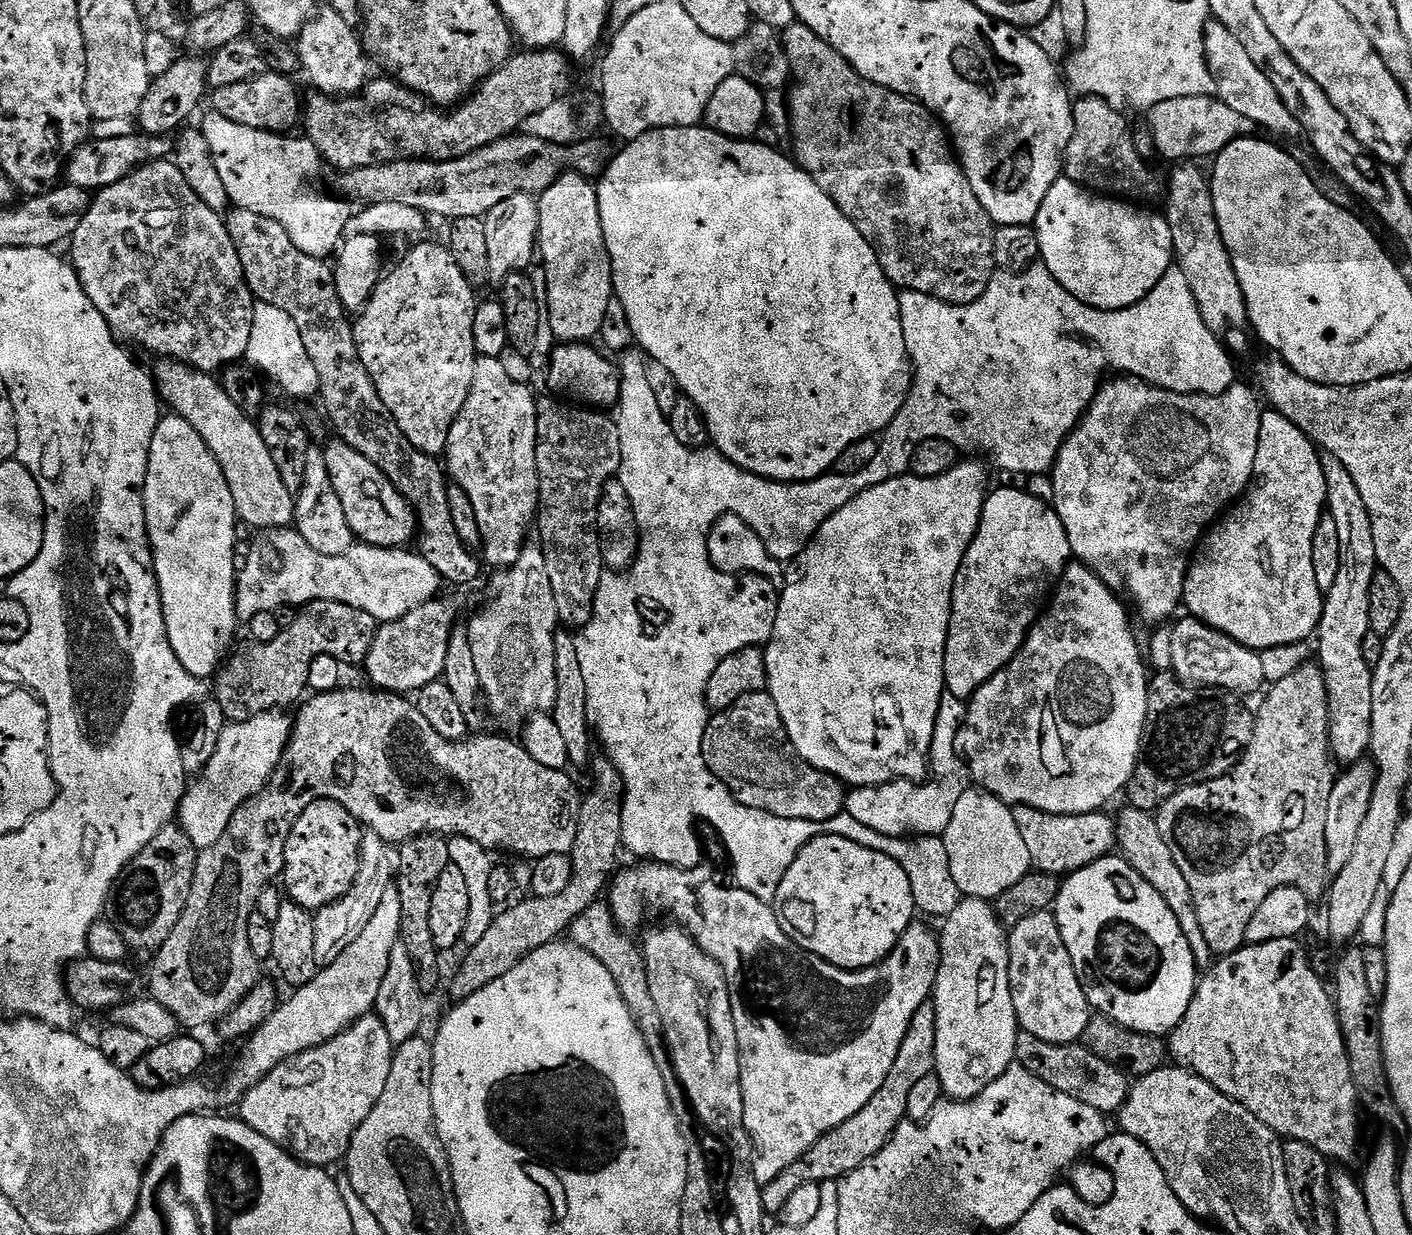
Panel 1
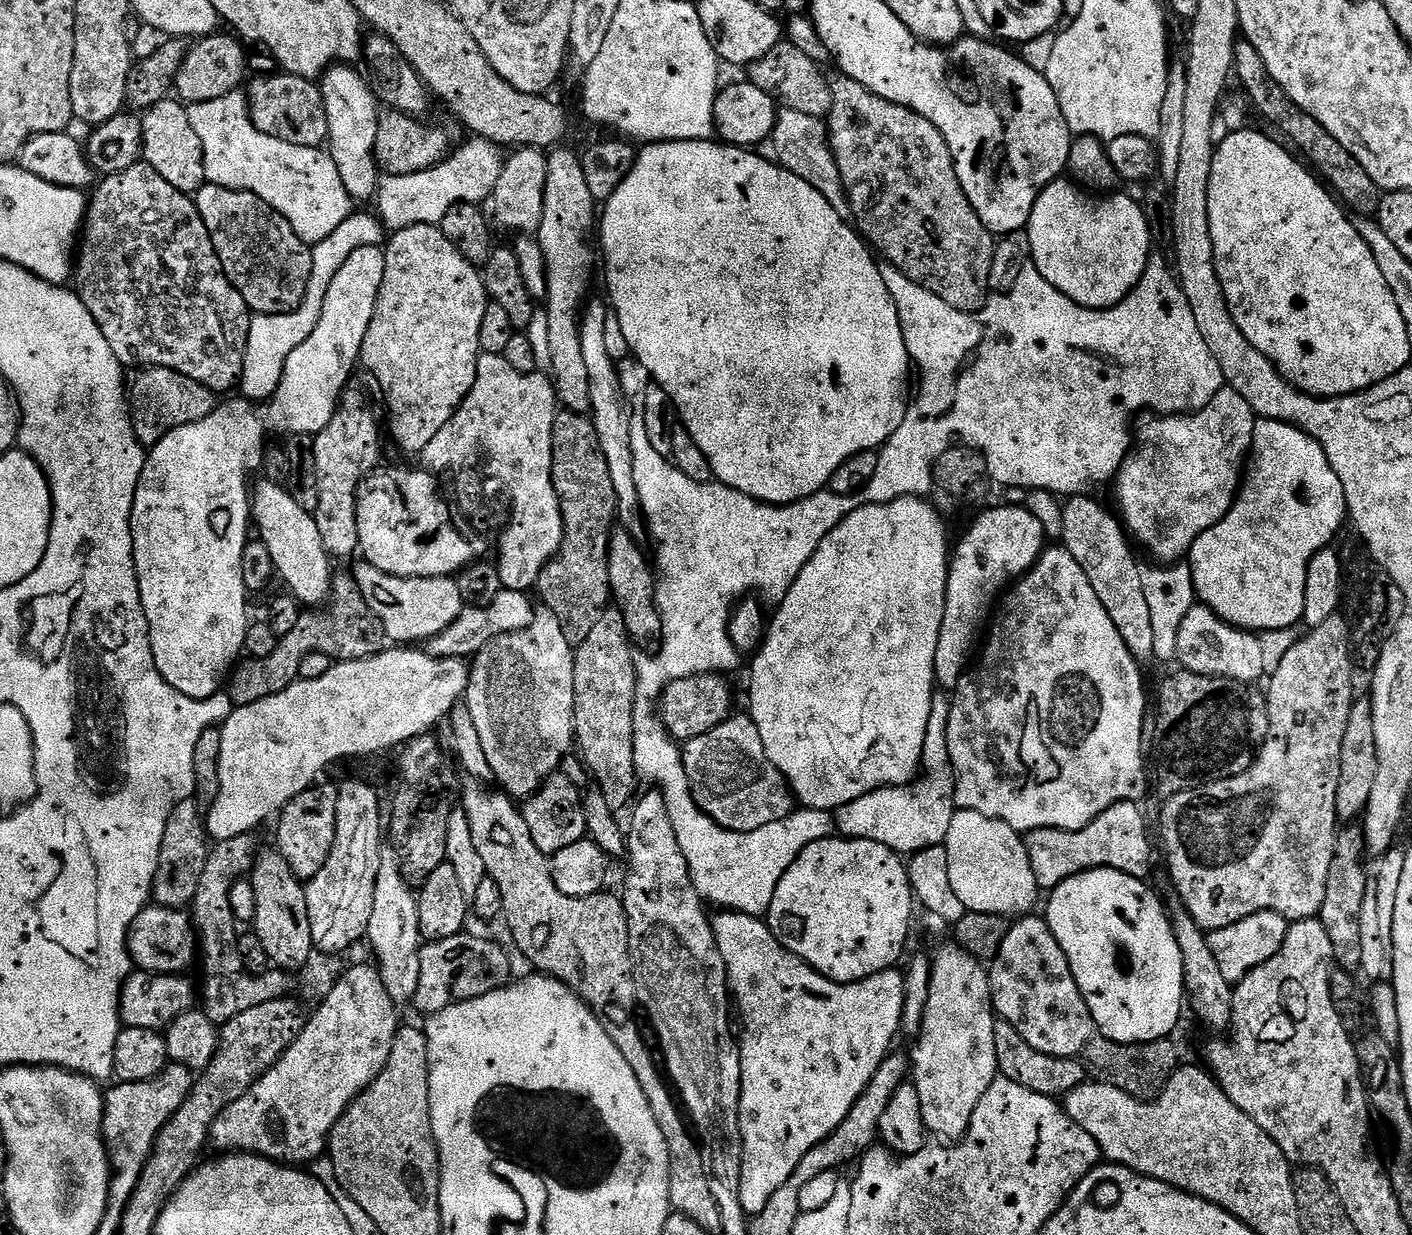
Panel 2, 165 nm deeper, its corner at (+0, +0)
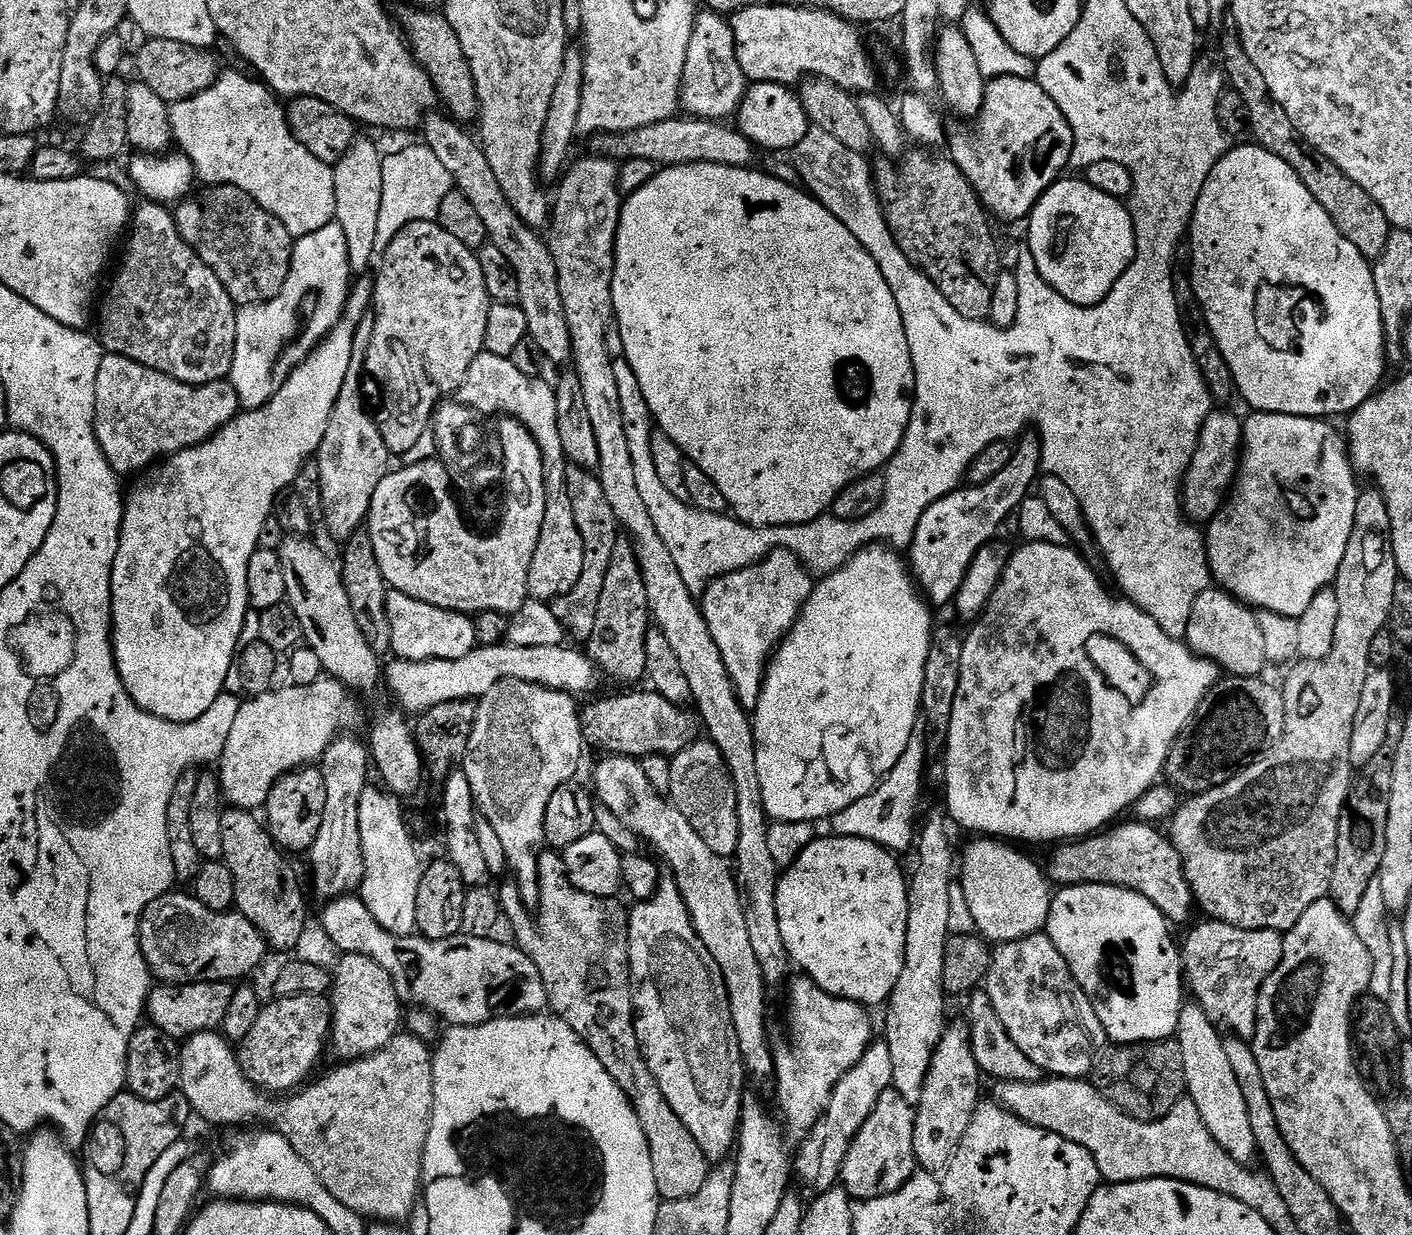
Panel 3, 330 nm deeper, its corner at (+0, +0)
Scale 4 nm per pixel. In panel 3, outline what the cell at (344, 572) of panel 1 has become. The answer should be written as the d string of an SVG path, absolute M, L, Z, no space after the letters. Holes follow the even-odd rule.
M395 590L389 591L386 612L392 627L392 652L399 659L453 660L466 658L478 647L471 615L430 606L430 602L418 602L418 598Z

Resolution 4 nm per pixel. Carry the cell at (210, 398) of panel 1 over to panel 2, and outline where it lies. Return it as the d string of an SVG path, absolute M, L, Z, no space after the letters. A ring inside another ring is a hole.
M265 479L259 483L250 496L250 520L255 531L256 528L260 531L258 539L270 552L275 575L284 579L285 586L289 588L287 591L301 605L323 605L332 592L334 569L326 546L322 546L315 515L307 512L287 487L274 485Z

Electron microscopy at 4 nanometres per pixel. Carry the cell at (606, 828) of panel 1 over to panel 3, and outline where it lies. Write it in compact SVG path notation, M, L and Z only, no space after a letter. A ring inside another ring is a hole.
M617 539L614 554L610 558L610 570L606 570L606 582L602 585L602 598L598 602L598 622L594 622L594 634L586 642L586 655L601 673L613 676L624 686L636 686L645 679L646 636L650 629L650 613L646 598L646 582L642 582L642 570L638 566L636 550L631 540Z

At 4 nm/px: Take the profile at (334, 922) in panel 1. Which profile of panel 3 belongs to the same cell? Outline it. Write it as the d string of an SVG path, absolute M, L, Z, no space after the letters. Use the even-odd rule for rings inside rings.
M341 734L337 736L336 741L325 750L322 759L319 761L318 767L321 774L324 776L324 781L326 782L326 810L322 814L322 830L318 830L318 838L314 842L314 846L310 850L310 857L312 856L312 884L316 887L316 892L320 896L325 896L325 901L331 902L341 896L347 896L349 894L355 893L359 889L361 882L364 880L364 855L362 854L362 838L360 837L360 827L358 826L358 806L361 800L364 799L364 793L369 787L368 784L368 768L370 772L370 752L360 740L355 740L352 736L347 736L347 734Z

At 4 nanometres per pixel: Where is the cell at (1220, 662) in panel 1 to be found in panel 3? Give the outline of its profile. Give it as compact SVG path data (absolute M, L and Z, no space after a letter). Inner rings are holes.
M1216 586L1205 587L1203 592L1196 593L1196 601L1190 610L1188 635L1186 643L1189 648L1205 660L1213 660L1217 668L1233 676L1259 677L1266 668L1266 638L1262 634L1261 617L1249 605L1240 603L1235 596Z

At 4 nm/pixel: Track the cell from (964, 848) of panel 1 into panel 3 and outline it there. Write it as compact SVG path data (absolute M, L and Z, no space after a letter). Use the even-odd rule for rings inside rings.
M1003 839L973 840L958 864L958 887L964 893L963 907L974 914L975 931L997 945L1037 935L1047 925L1054 895L1045 869Z

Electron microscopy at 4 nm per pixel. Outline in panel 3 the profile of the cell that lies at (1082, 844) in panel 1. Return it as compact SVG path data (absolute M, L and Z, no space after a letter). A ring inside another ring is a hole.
M1143 822L1131 823L1117 823L1091 836L1053 847L1052 857L1046 863L1049 881L1056 886L1109 884L1129 888L1142 894L1142 898L1150 898L1165 920L1173 925L1186 923L1192 916L1192 908L1194 912L1194 901L1178 850L1165 833L1164 836L1160 833L1159 827Z

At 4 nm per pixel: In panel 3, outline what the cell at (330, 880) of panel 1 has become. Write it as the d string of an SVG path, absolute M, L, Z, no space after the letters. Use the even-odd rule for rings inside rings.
M305 766L295 772L289 772L272 787L268 795L266 805L268 833L281 849L287 850L289 853L307 853L318 838L318 830L322 830L322 814L325 810L326 782L319 767Z

